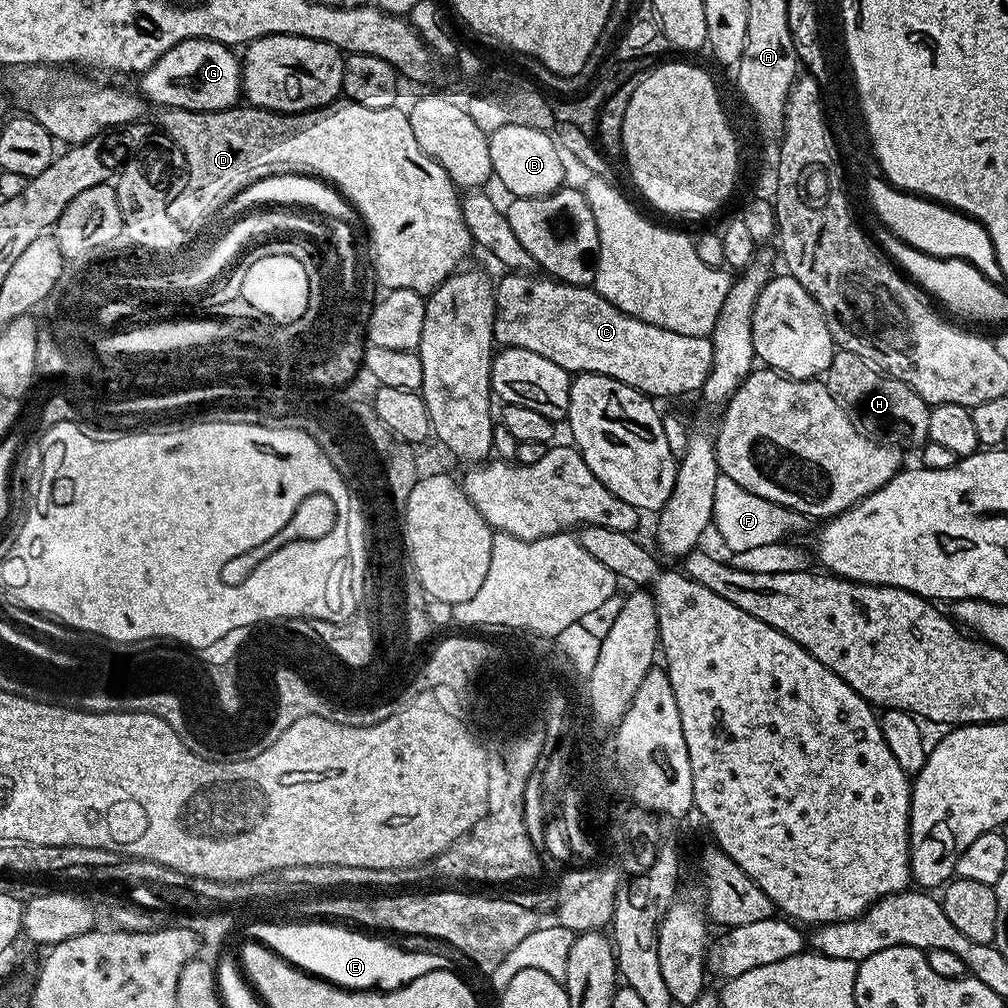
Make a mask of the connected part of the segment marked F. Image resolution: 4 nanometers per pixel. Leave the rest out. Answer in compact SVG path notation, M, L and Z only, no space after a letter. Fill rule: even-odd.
M720 473L715 487L713 527L717 528L729 553L749 550L757 546L781 542L802 534L812 525L811 519L785 506L748 493L728 476Z

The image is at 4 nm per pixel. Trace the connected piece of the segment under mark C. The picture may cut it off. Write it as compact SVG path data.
M504 274L500 284L495 285L494 295L496 297L496 321L494 322L495 343L506 348L521 348L522 350L534 350L545 354L554 354L554 359L558 366L565 368L570 374L581 372L593 372L614 378L634 390L643 392L649 398L656 396L684 396L687 392L699 393L704 387L706 378L712 369L712 342L708 336L691 336L690 334L678 334L674 330L666 330L662 326L654 326L650 322L642 322L630 314L623 312L618 306L614 306L605 296L600 295L595 287L580 287L578 285L568 285L553 278L543 278L539 280L536 274Z

